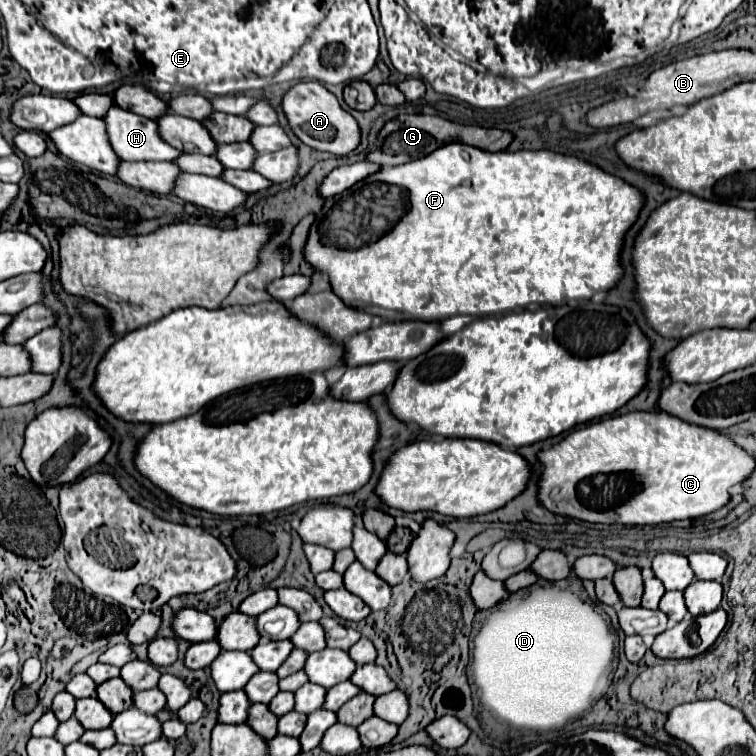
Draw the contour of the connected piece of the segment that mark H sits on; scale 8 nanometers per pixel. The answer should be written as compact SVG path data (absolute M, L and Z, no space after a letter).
M111 106L105 114L109 144L119 160L167 160L179 158L179 150L161 140L155 120L137 116L119 106Z

